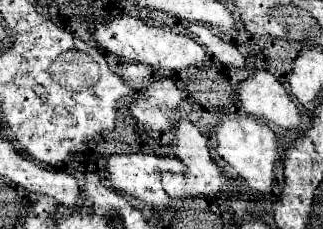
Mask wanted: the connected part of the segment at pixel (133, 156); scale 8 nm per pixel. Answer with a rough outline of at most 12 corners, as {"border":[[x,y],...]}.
{"border":[[141,148],[107,158],[115,190],[165,208],[177,158]]}

